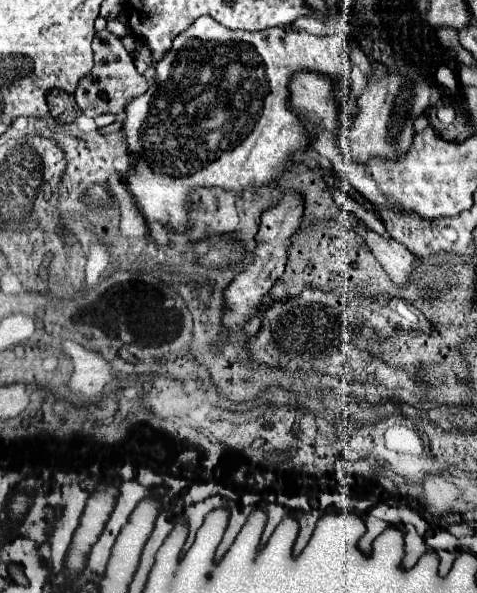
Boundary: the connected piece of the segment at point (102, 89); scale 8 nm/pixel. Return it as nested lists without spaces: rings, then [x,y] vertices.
[[[103,29],[101,33],[95,35],[93,51],[95,51],[95,67],[91,69],[91,73],[87,77],[83,77],[79,81],[79,87],[75,91],[75,101],[81,107],[81,111],[93,119],[99,117],[101,113],[107,113],[107,111],[121,115],[123,107],[127,103],[131,103],[135,97],[139,97],[147,91],[149,81],[137,73],[129,53],[121,45],[119,37],[111,35],[107,29]]]

